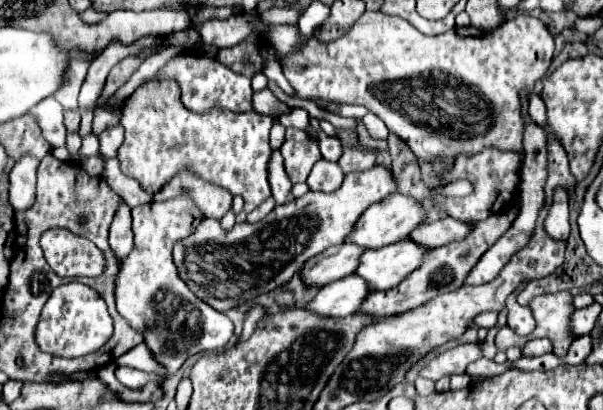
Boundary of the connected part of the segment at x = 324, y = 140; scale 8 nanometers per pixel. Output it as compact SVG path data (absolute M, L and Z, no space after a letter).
M310 116L310 125L317 128L319 148L324 159L337 162L343 154L341 142L334 137L329 137L321 130L319 121Z

